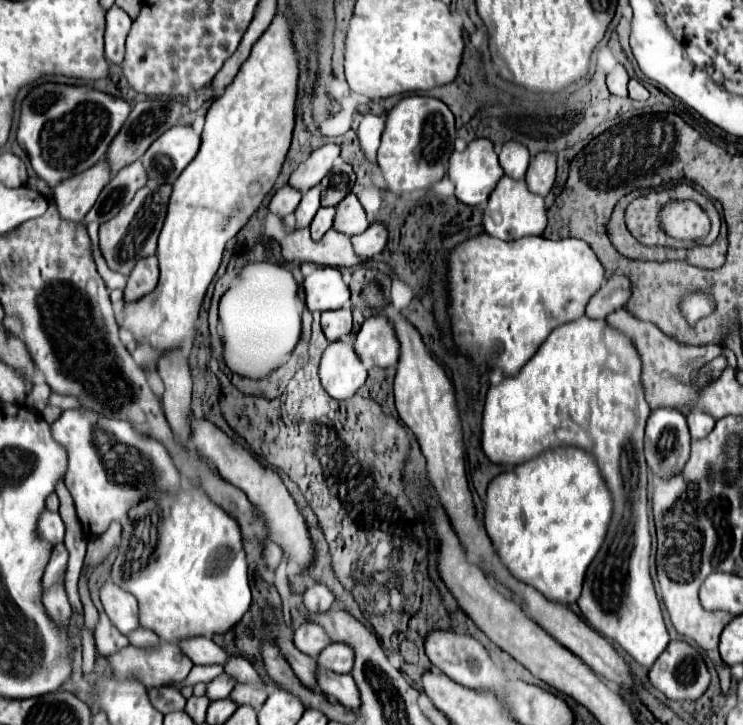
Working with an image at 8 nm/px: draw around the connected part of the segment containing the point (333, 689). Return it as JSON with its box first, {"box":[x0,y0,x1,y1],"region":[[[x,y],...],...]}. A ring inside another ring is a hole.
{"box":[316,666,360,708],"region":[[[316,666],[316,680],[324,694],[340,700],[348,708],[360,708],[360,696],[352,674],[336,674],[328,668]]]}

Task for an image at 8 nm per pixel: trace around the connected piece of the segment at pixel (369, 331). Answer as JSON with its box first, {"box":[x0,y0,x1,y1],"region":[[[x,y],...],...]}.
{"box":[354,316,398,368],"region":[[[384,316],[368,318],[356,334],[354,352],[360,360],[372,360],[378,368],[388,368],[398,362],[398,340],[392,324]]]}

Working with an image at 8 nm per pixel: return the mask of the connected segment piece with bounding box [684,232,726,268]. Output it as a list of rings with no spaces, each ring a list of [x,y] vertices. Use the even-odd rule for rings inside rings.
[[[722,232],[718,240],[710,246],[694,246],[684,250],[686,262],[702,268],[718,268],[726,260],[726,234]]]

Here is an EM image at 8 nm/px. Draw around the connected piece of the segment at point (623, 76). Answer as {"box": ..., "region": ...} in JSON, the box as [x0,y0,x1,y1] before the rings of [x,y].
{"box":[606,64,630,98],"region":[[[618,64],[618,66],[614,68],[614,72],[610,72],[610,74],[608,74],[608,78],[606,78],[610,94],[626,98],[626,96],[628,96],[628,80],[630,80],[630,78],[628,78],[628,74],[626,74],[624,66],[622,66],[622,64]]]}

